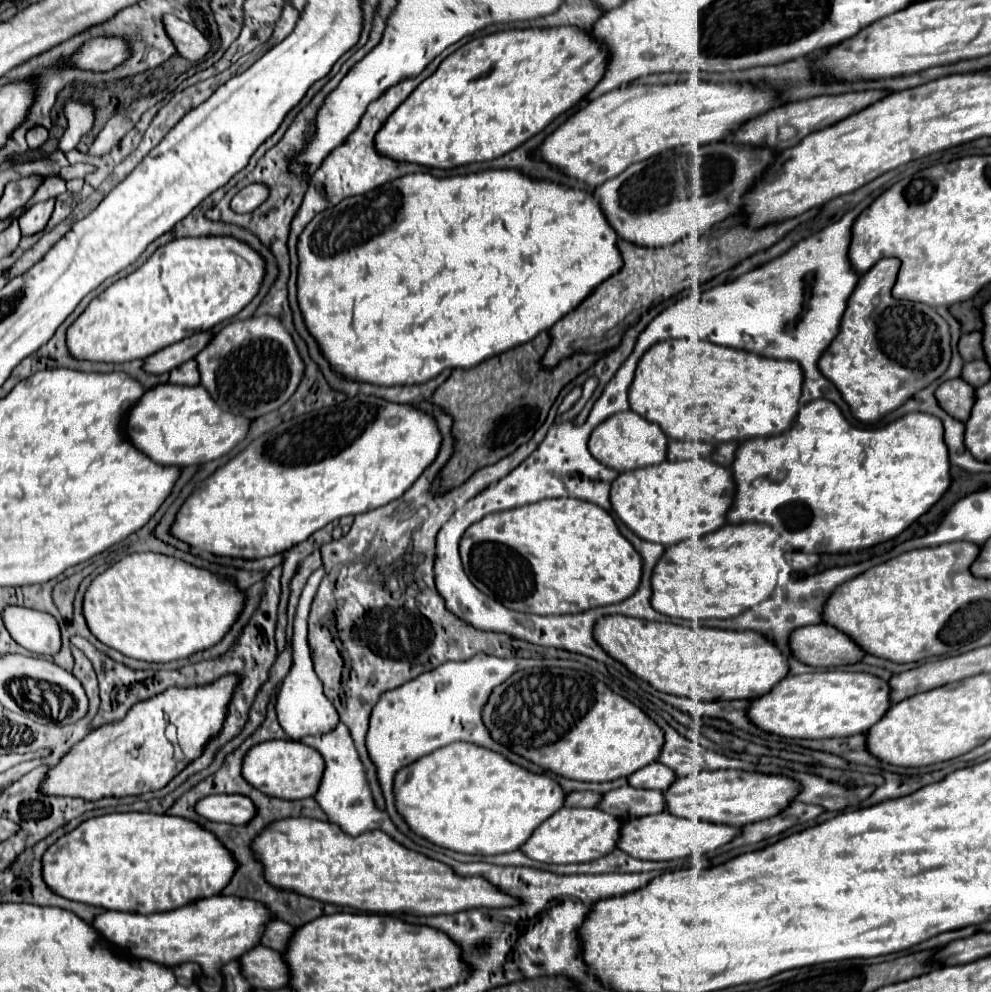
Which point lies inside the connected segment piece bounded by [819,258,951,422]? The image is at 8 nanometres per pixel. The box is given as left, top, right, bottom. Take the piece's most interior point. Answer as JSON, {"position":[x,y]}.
{"position":[887,349]}

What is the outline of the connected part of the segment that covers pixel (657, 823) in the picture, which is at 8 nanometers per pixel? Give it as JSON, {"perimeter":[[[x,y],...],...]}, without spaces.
{"perimeter":[[[659,812],[651,816],[641,816],[633,820],[625,820],[619,830],[619,850],[625,854],[639,858],[639,860],[675,860],[675,858],[687,858],[693,852],[705,854],[709,850],[715,850],[727,842],[731,842],[739,834],[733,826],[713,824],[705,820],[687,820],[687,818],[675,818],[669,812]]]}

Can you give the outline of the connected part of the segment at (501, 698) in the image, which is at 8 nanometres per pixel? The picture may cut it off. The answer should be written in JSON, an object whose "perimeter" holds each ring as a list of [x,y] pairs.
{"perimeter":[[[527,668],[495,686],[481,710],[491,738],[529,762],[563,778],[607,782],[627,778],[655,762],[663,732],[635,704],[611,692],[587,672]]]}

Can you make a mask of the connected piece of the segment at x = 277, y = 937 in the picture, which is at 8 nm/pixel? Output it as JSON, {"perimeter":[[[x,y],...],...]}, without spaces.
{"perimeter":[[[269,920],[265,924],[265,932],[261,934],[261,944],[281,952],[281,950],[287,948],[291,934],[293,934],[293,926],[281,924],[281,920]]]}

